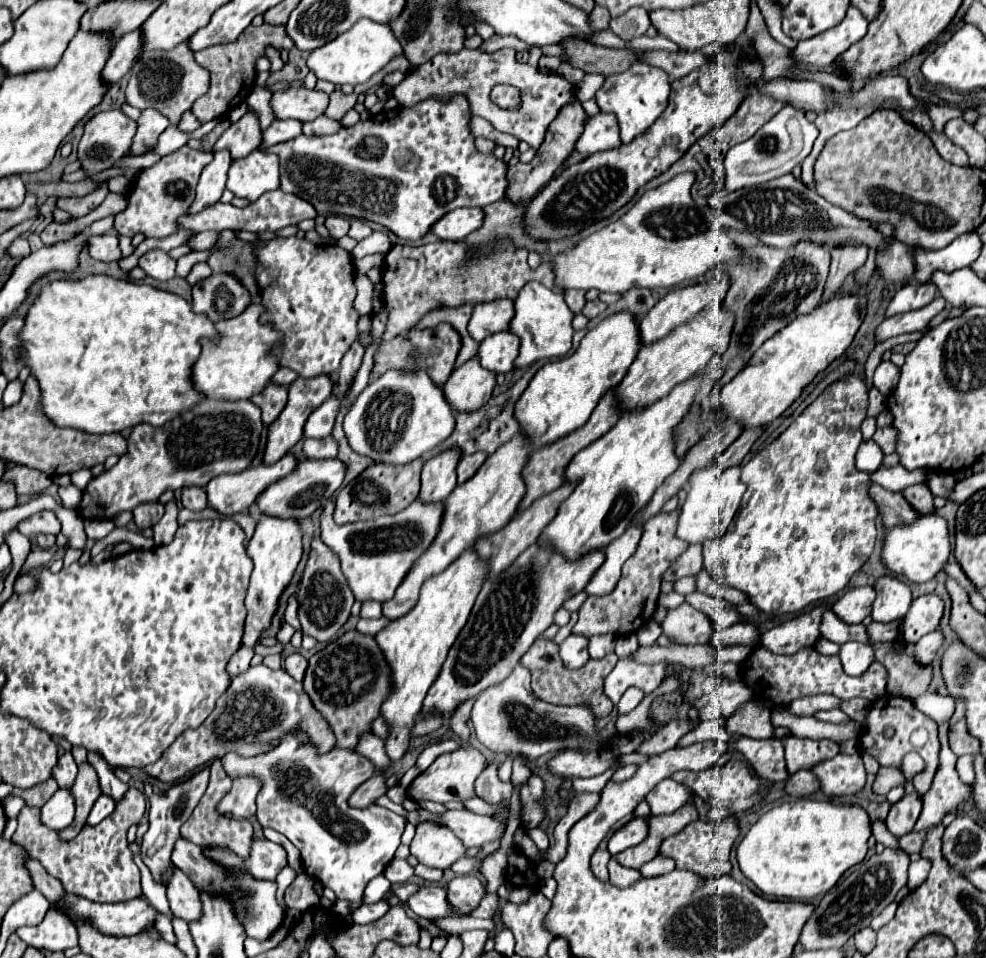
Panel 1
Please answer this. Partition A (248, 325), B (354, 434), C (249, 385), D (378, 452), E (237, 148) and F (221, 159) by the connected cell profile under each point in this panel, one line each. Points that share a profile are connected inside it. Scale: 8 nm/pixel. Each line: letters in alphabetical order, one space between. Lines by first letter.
A C
B D
E
F

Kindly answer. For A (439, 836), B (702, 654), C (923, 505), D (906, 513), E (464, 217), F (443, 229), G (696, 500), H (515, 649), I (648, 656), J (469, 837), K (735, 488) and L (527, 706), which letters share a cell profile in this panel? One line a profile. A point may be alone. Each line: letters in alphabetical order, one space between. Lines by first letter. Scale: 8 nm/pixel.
A
B I
C
D
E F
G K
H
J
L

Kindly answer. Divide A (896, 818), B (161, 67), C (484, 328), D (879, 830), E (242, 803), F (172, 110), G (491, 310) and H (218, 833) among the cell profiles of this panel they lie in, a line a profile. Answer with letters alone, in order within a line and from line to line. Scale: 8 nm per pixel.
A
B F
C G
D
E
H

